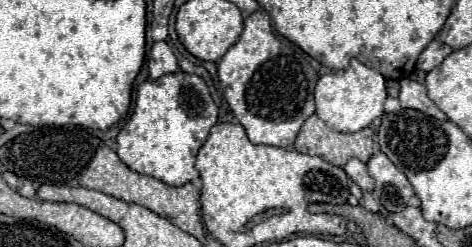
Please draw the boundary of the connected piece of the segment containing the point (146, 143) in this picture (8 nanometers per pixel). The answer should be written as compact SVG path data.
M173 72L159 80L147 80L137 88L135 110L117 136L117 154L133 172L153 176L169 186L183 186L199 178L195 156L215 122L217 106L203 78Z

